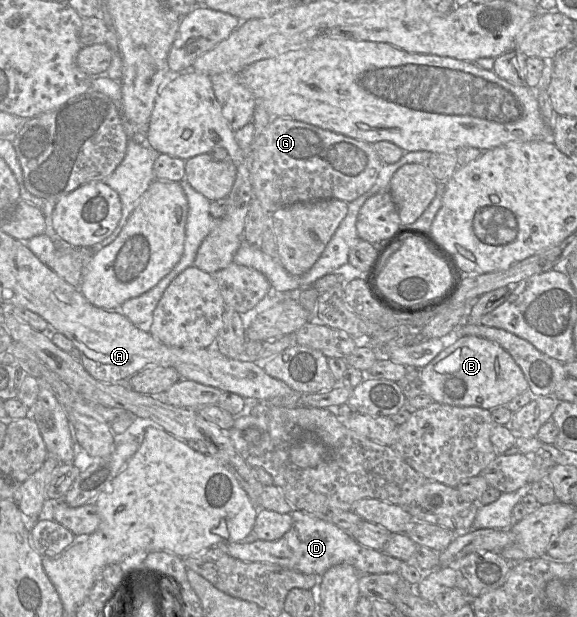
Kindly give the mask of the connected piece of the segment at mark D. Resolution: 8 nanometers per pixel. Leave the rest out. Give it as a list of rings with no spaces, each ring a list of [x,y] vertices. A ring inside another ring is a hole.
[[[292,509],[292,525],[283,537],[275,541],[256,540],[251,543],[229,543],[224,550],[241,561],[265,562],[304,574],[323,575],[329,568],[348,564],[359,574],[398,573],[402,561],[358,543],[352,536],[332,523]]]

